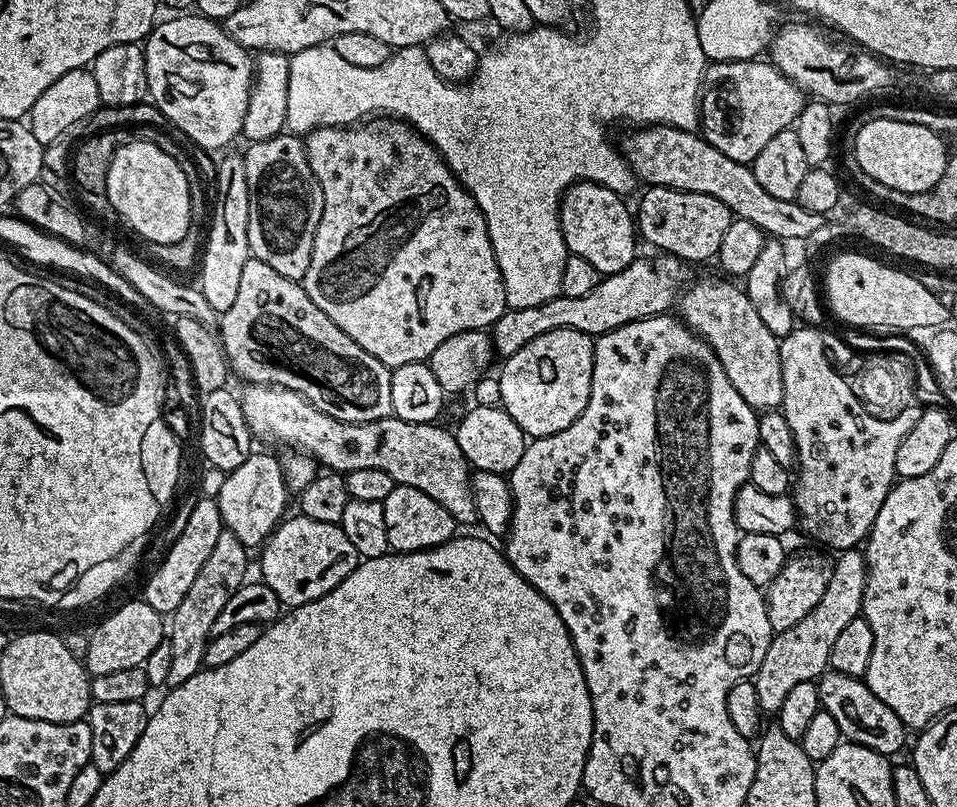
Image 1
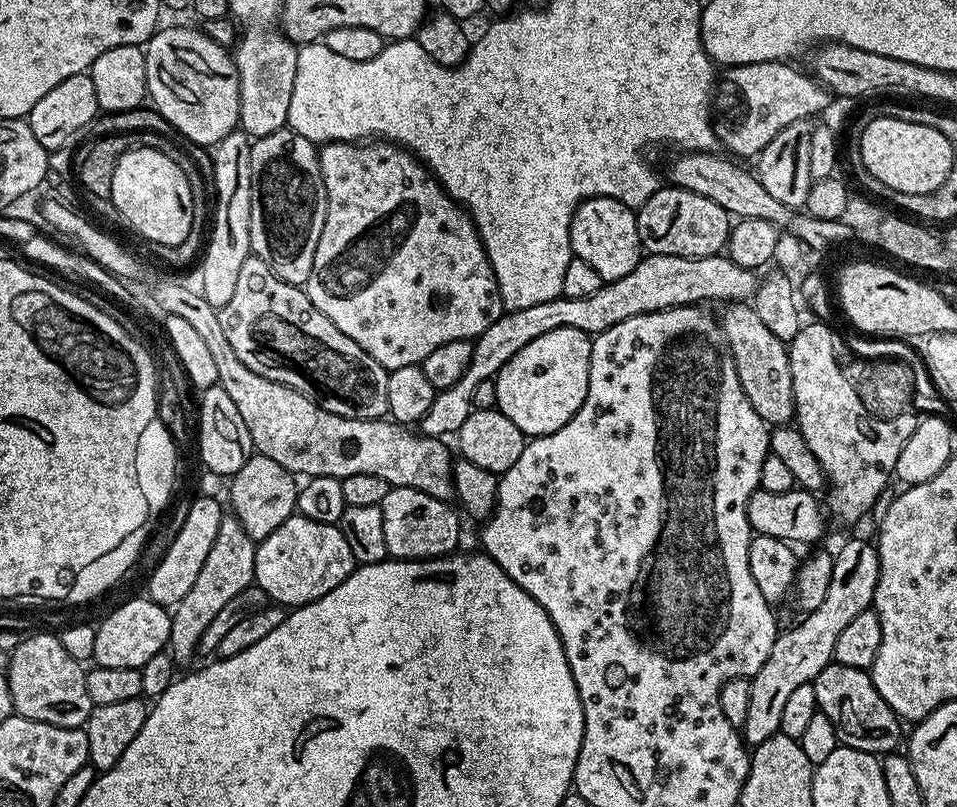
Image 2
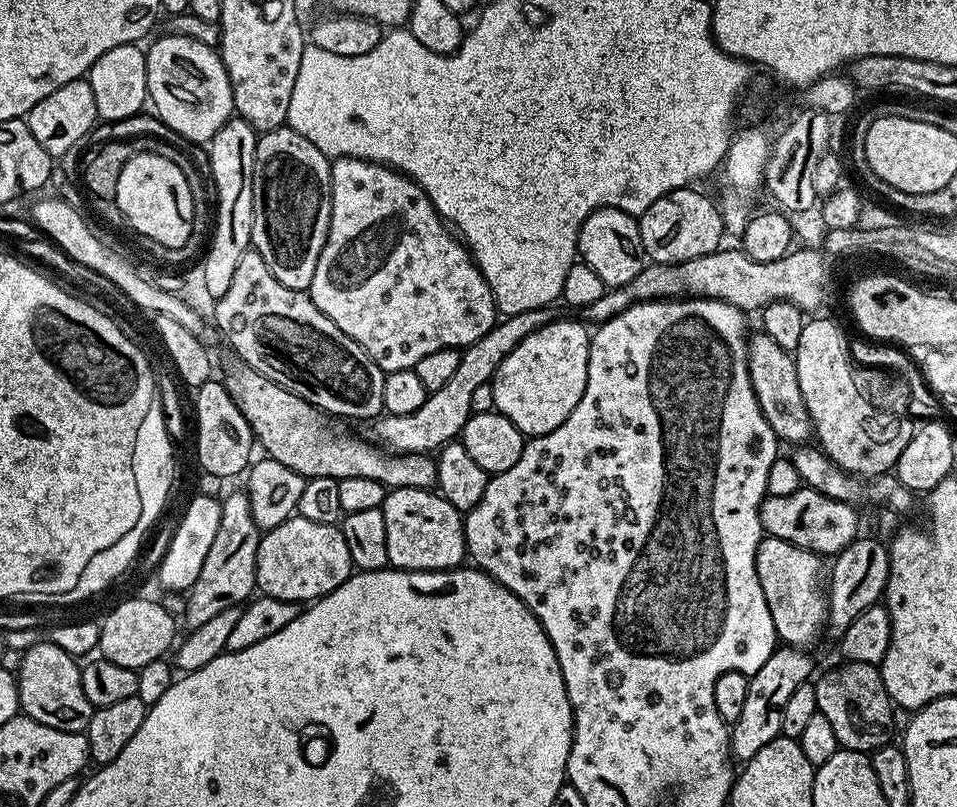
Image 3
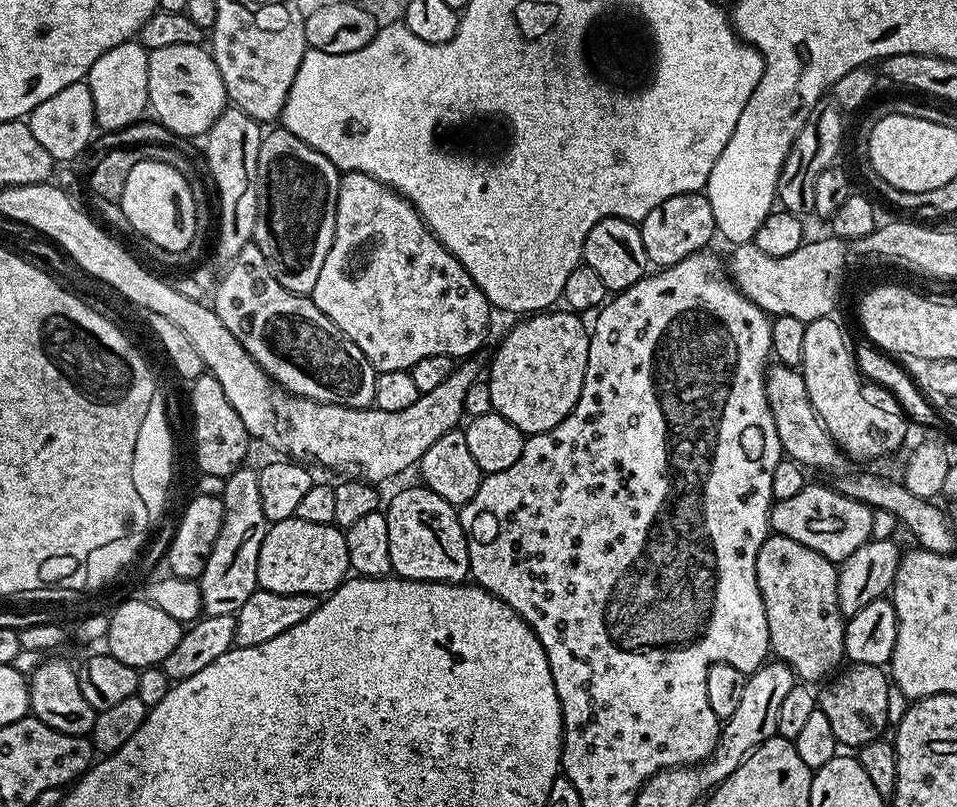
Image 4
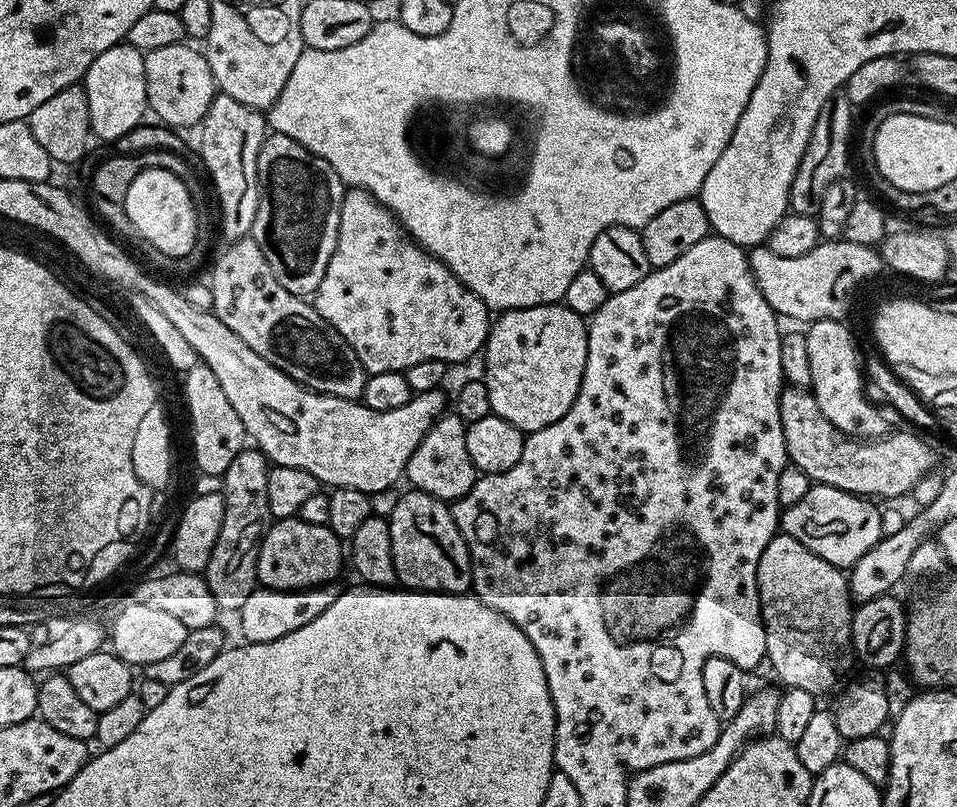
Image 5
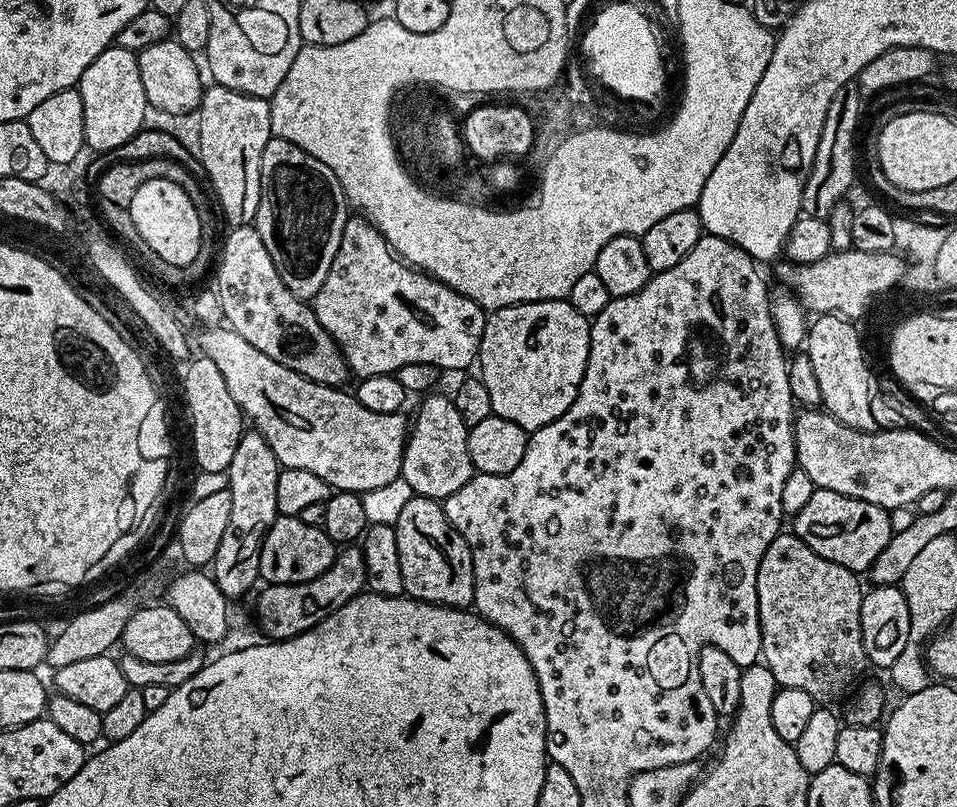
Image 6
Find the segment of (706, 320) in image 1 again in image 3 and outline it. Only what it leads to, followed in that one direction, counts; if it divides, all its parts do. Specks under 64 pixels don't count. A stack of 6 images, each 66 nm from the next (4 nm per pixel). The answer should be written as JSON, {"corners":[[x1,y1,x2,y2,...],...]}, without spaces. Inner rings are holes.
{"corners":[[757,334,756,337,753,335,748,345,748,373,750,382,754,386,754,394,758,398,758,406,762,410,766,422,770,422,777,441,784,443,785,440,788,446,799,446,805,443,813,435,812,423,810,414,802,402,802,389,798,386,798,370,793,353,782,350,782,346,778,346,778,342,774,342,774,338,763,334]]}

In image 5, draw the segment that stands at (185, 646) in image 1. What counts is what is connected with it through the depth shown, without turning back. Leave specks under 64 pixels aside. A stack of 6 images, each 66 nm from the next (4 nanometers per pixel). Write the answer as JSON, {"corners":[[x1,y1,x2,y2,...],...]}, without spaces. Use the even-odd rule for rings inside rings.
{"corners":[[248,446,236,455,223,474,226,514,222,518,222,530,218,530,218,542,214,542,214,554,210,554,208,567,202,573,221,613,239,613,242,602,246,602,246,598,250,598,252,591,258,587,258,550,274,523,270,501,266,498,269,467,268,457,259,448]]}

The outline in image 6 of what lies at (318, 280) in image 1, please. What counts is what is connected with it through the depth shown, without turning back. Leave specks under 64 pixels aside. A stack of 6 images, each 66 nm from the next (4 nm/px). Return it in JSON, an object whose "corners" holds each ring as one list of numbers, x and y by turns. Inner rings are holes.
{"corners":[[353,215,342,230,342,242,338,242,338,254,334,254,334,262,330,262,330,274,326,274,326,282,322,282,322,290,314,297,314,311,318,322,322,322,325,330,334,337,336,344,344,352,348,360,348,367,353,373,357,372,357,377,377,376,378,374,394,374,402,366,410,366,410,362,426,362,435,368,447,370,447,368,464,368,468,363,477,359,484,333,484,321,486,319,485,309,481,308,478,302,458,294,450,286,446,286,441,280,436,280,427,272,413,268,411,264,405,262,394,251,391,243,377,230,375,224,363,215]]}

